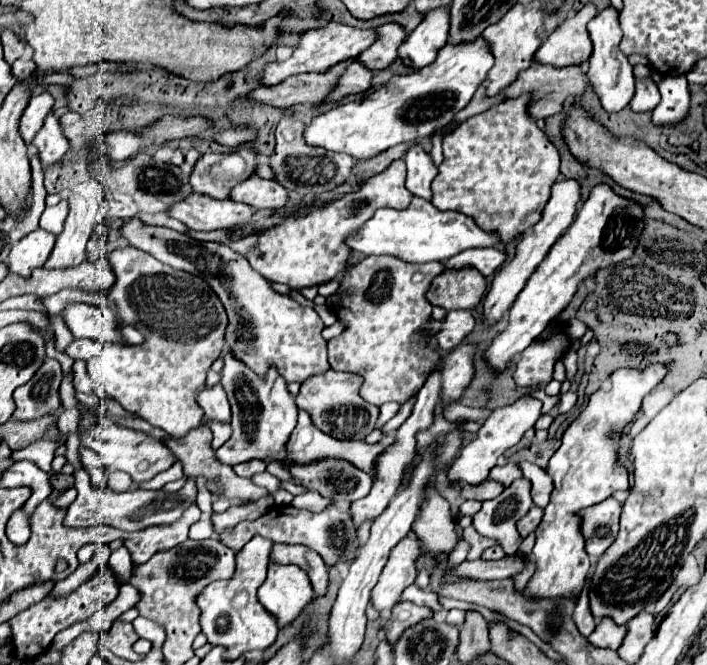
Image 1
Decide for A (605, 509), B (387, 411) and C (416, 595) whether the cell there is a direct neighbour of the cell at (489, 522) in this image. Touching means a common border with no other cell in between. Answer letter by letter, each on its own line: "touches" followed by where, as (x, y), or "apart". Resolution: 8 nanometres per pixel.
A: apart
B: apart
C: apart

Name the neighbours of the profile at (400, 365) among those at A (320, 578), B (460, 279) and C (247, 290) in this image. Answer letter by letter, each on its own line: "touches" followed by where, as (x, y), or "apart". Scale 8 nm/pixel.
A: apart
B: touches (430, 287)
C: touches (327, 356)

